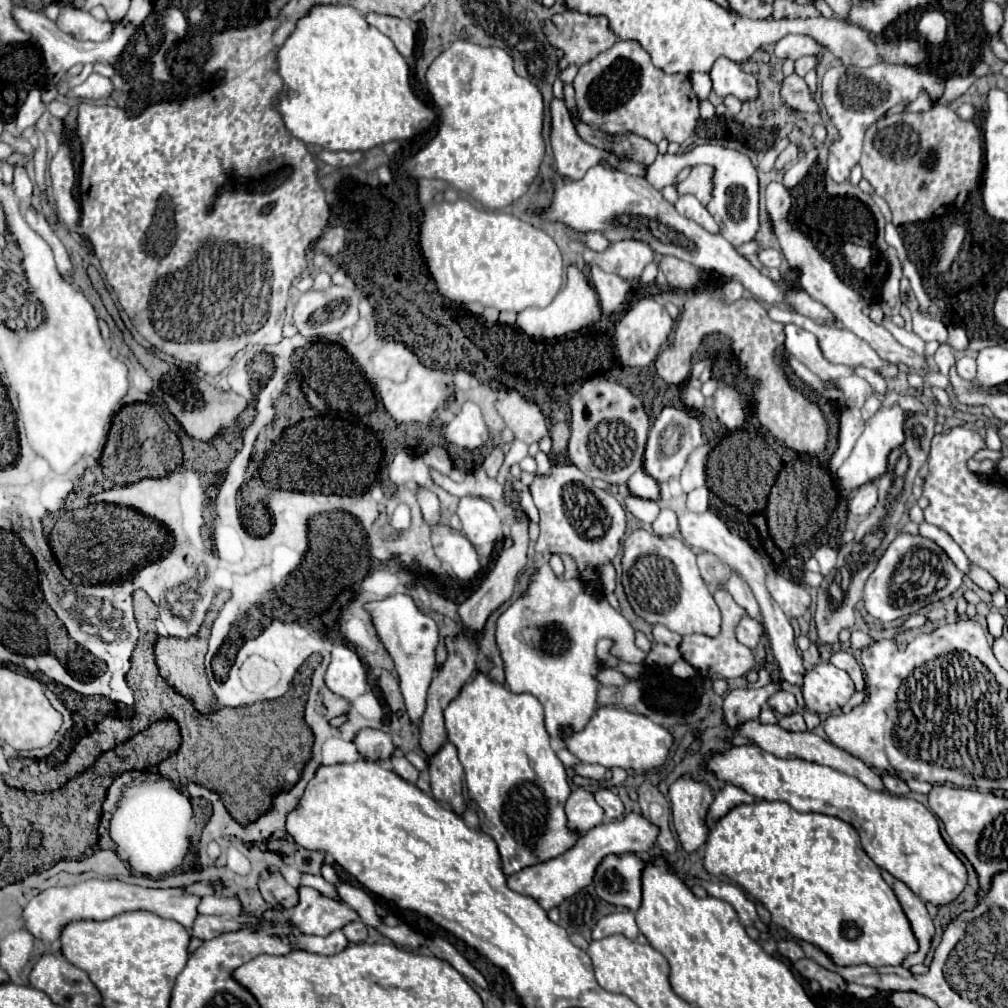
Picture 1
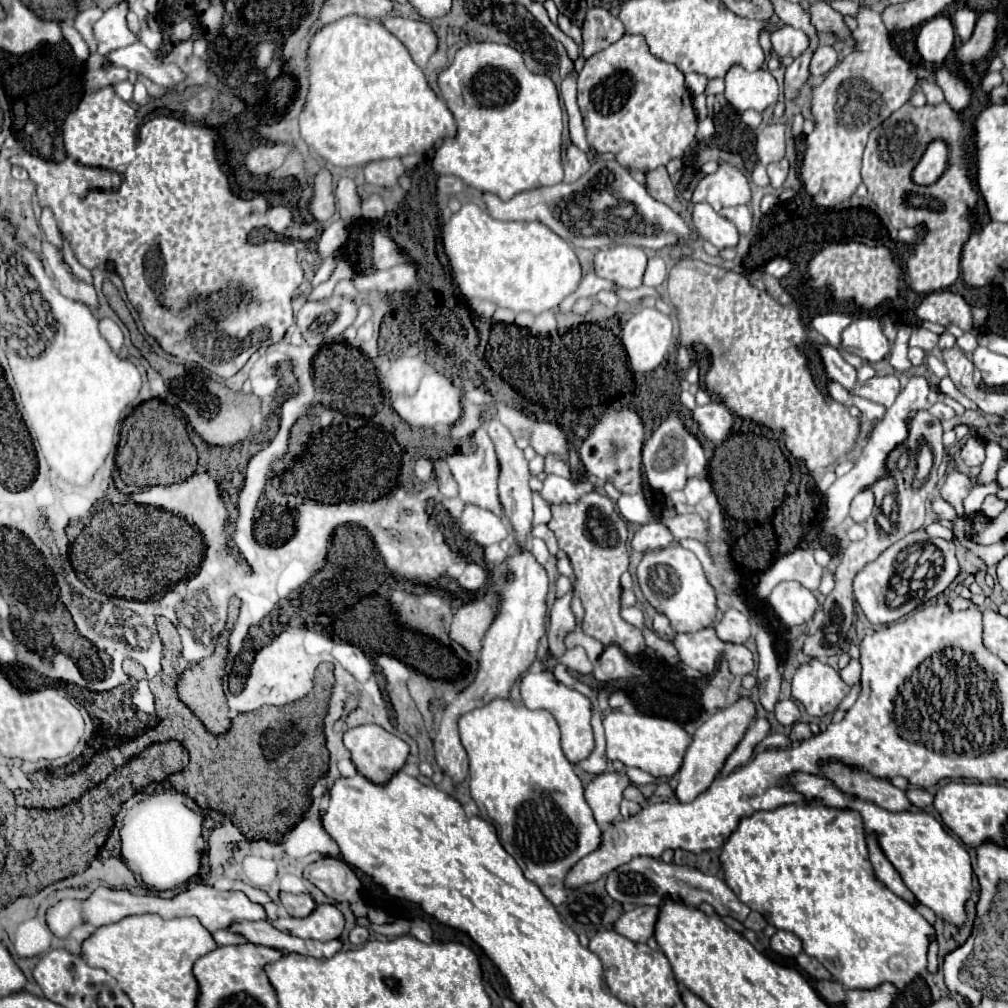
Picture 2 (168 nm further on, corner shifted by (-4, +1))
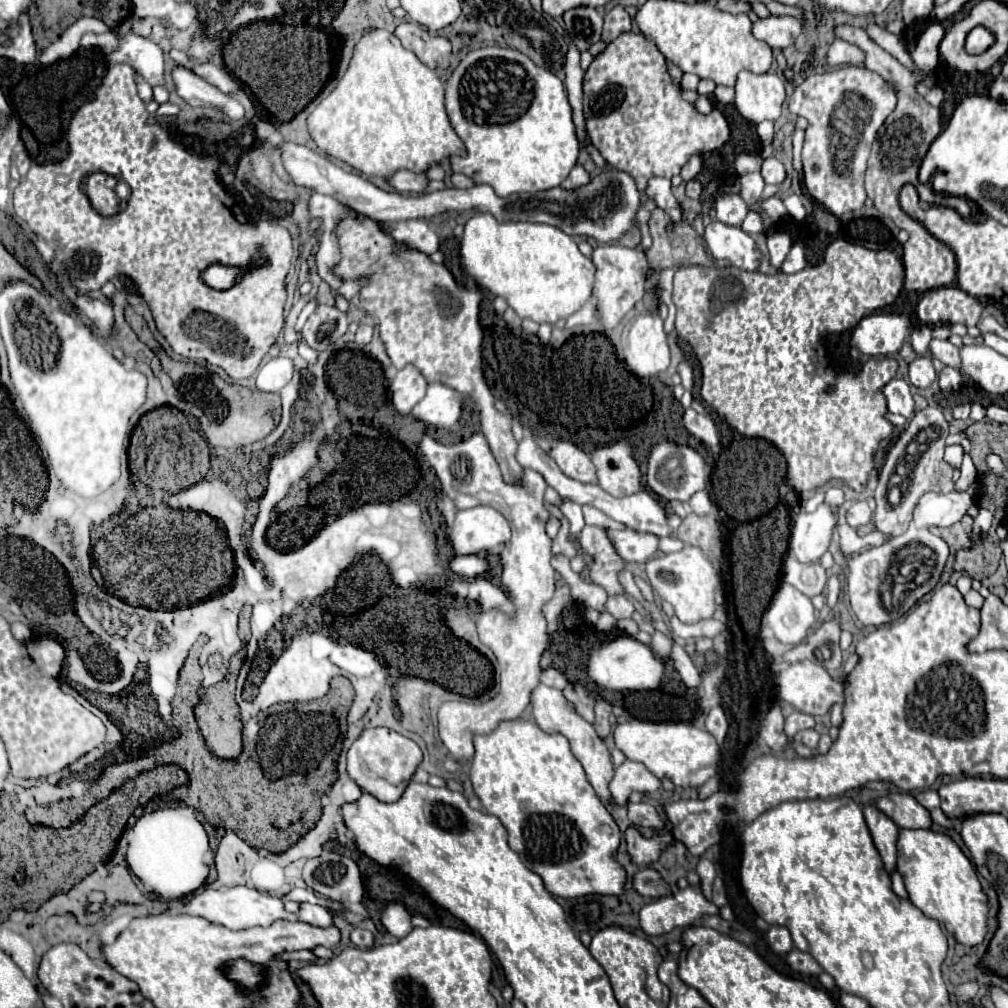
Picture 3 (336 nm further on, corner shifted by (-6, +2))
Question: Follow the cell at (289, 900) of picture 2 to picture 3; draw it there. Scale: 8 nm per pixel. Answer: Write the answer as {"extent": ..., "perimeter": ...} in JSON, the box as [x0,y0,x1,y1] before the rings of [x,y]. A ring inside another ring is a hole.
{"extent":[298,902,332,928],"perimeter":[[[302,902],[302,904],[300,904],[298,920],[308,922],[308,924],[312,924],[312,926],[322,926],[322,928],[326,928],[326,926],[332,924],[332,916],[330,916],[330,912],[328,912],[324,906],[308,904],[308,902]]]}

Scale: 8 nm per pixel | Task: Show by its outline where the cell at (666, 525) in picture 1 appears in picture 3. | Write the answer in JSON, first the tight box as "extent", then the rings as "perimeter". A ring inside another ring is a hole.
{"extent":[608,530,658,562],"perimeter":[[[608,530],[614,548],[626,562],[646,562],[658,552],[658,536],[638,530]]]}

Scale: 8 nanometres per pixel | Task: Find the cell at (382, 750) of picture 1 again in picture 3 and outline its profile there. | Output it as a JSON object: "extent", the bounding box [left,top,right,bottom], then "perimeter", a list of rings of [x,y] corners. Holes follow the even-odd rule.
{"extent":[346,728,422,802],"perimeter":[[[366,728],[350,746],[346,760],[350,778],[356,780],[362,790],[374,794],[380,802],[396,802],[402,796],[406,782],[422,762],[422,750],[414,740],[390,728]]]}

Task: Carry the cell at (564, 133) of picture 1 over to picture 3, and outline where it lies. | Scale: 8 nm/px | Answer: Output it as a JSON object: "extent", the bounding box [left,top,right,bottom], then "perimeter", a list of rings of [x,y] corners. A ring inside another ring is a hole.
{"extent":[566,164,590,188],"perimeter":[[[576,164],[576,166],[572,168],[568,180],[570,180],[572,184],[566,184],[566,188],[574,188],[574,186],[582,186],[582,184],[586,184],[586,182],[590,180],[590,176],[588,176],[588,172],[584,170],[582,164]]]}

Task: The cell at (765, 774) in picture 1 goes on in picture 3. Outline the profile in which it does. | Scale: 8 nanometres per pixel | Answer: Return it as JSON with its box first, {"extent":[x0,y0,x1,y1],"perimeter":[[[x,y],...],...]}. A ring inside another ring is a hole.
{"extent":[898,828,988,946],"perimeter":[[[900,828],[898,834],[898,872],[904,878],[904,886],[908,890],[910,902],[920,908],[926,916],[936,918],[940,924],[946,926],[946,930],[964,946],[974,946],[984,940],[986,934],[986,914],[988,914],[988,898],[982,892],[982,886],[978,882],[976,870],[972,862],[966,858],[966,854],[960,850],[960,846],[944,832],[936,832],[932,828],[918,828],[908,830]]]}

